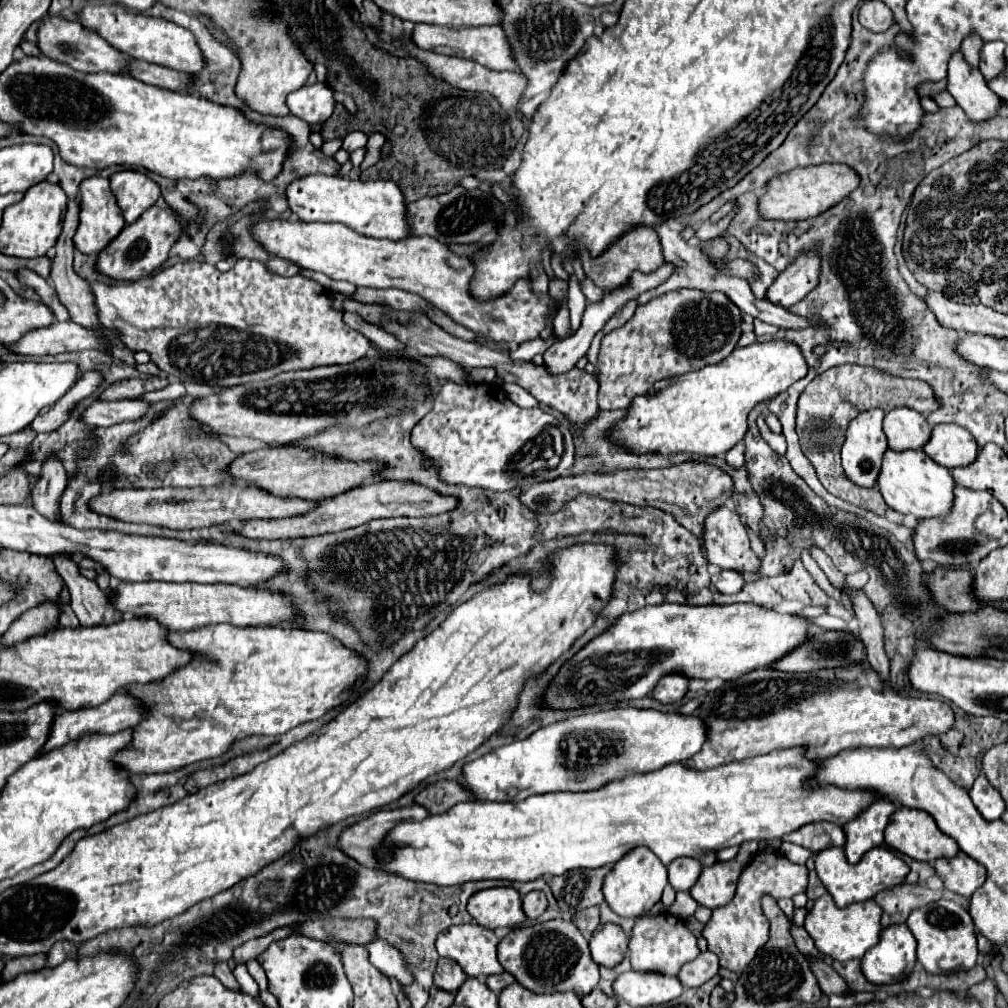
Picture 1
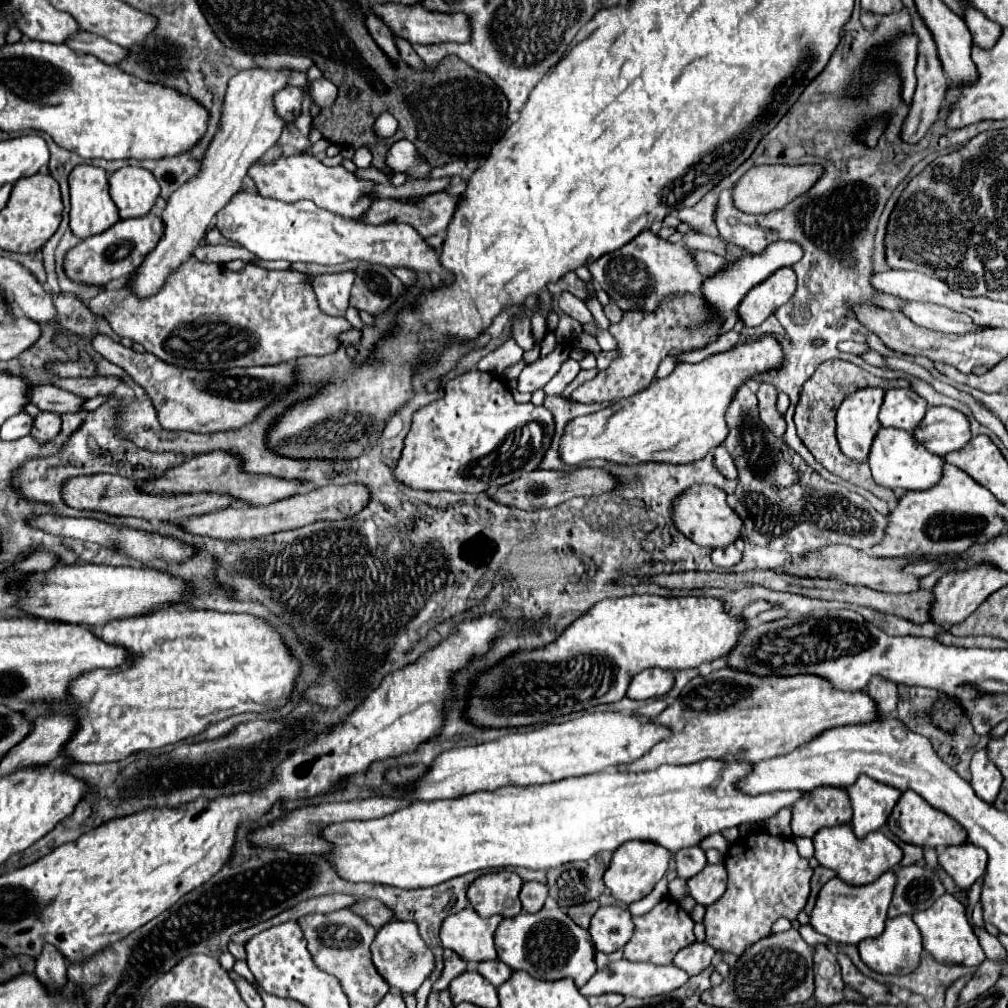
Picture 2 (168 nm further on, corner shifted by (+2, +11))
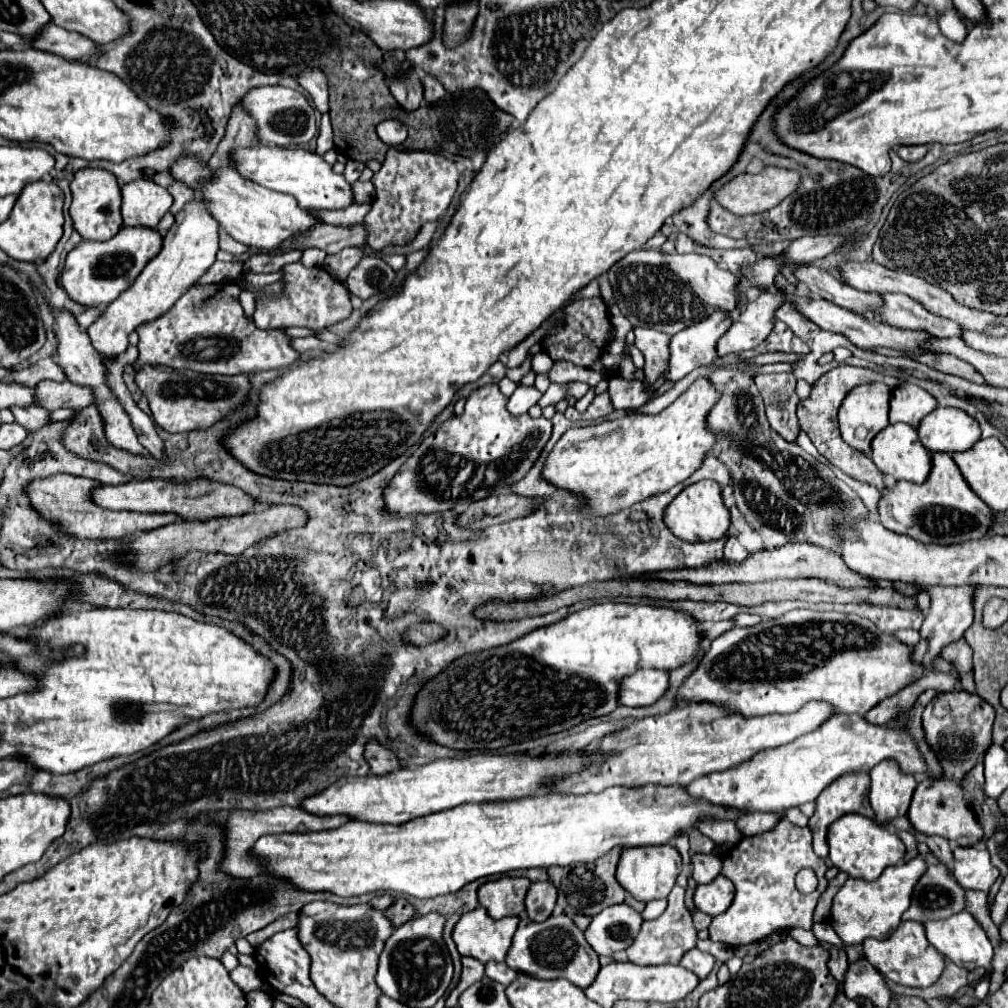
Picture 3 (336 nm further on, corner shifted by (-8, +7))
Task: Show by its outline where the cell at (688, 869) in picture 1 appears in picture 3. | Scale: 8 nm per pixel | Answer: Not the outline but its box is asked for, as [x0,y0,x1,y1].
[692,853,722,883]

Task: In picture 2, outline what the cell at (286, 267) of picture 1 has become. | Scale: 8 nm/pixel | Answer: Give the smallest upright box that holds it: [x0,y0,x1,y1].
[194,245,260,263]

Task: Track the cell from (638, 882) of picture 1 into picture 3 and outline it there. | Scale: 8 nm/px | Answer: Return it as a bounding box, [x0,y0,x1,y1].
[616,845,682,901]

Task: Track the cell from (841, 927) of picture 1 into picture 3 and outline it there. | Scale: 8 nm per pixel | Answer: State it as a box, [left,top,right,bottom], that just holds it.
[830,855,928,945]

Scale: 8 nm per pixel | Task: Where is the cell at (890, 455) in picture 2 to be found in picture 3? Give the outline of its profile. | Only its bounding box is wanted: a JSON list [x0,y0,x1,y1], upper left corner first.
[870,423,932,483]

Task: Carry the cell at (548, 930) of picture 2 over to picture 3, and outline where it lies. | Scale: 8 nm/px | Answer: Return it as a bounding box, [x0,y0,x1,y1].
[506,915,600,989]

